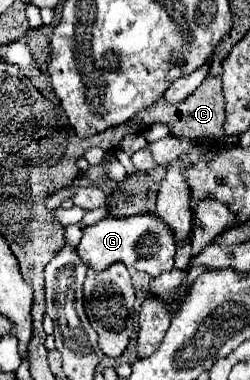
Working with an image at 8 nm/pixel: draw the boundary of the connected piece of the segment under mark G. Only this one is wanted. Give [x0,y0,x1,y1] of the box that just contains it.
[76,214,176,276]

